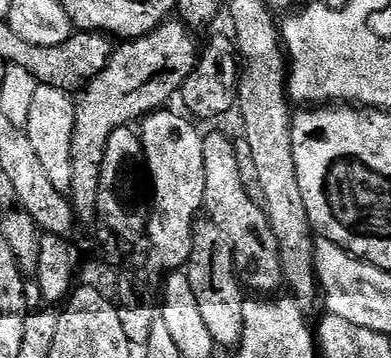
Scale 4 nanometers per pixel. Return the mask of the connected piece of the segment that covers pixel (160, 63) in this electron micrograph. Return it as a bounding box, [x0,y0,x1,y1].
[71,18,199,185]

